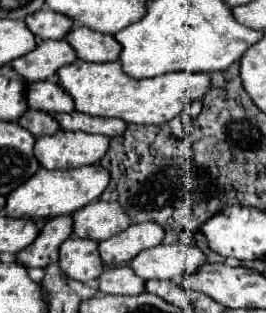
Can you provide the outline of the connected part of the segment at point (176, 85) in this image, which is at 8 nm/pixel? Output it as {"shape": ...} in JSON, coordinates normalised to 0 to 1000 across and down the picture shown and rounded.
{"shape":[[[278,192],[271,204],[226,217],[211,230],[218,275],[241,281],[271,319],[278,345],[331,371],[391,371],[391,377],[451,377],[474,396],[609,396],[639,390],[654,371],[684,364],[722,319],[767,313],[789,281],[789,249],[774,236],[714,236],[714,230],[647,230],[586,249],[489,256],[451,217],[444,198],[323,198]]]}

